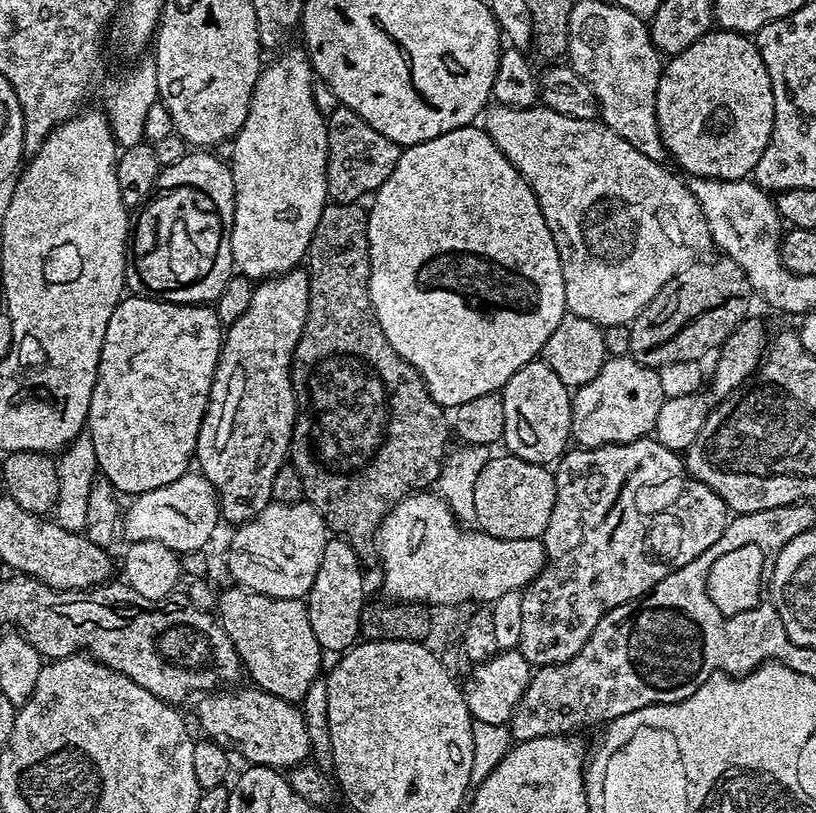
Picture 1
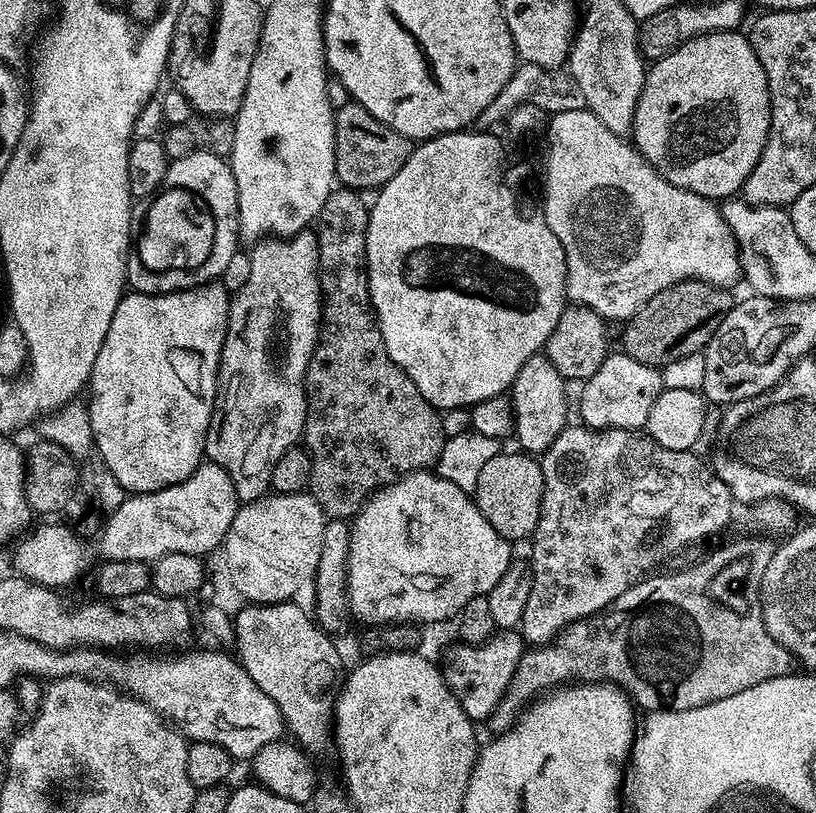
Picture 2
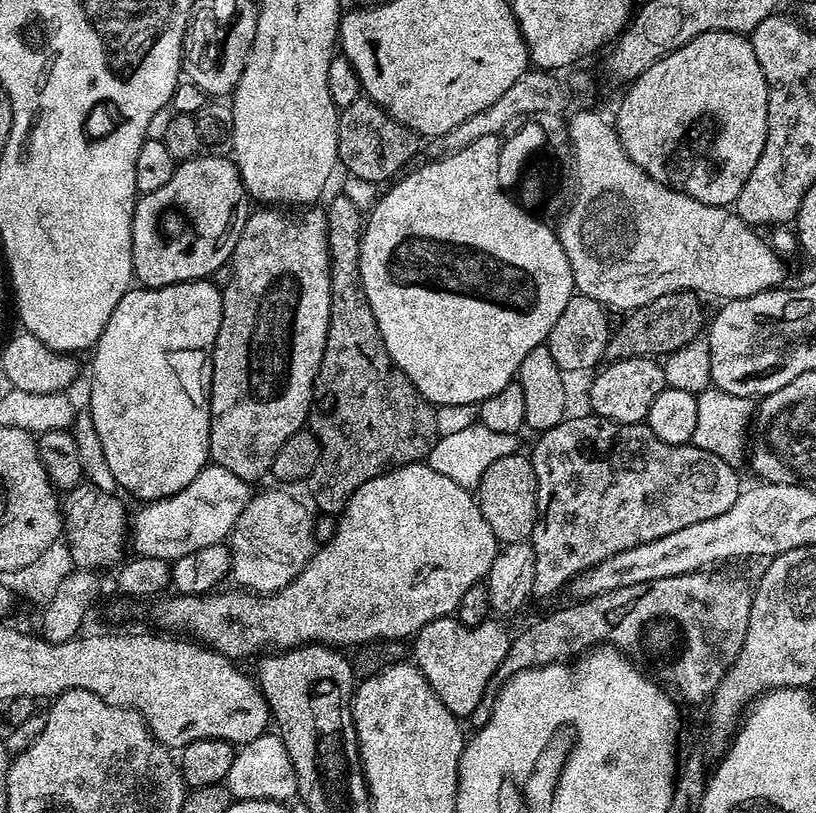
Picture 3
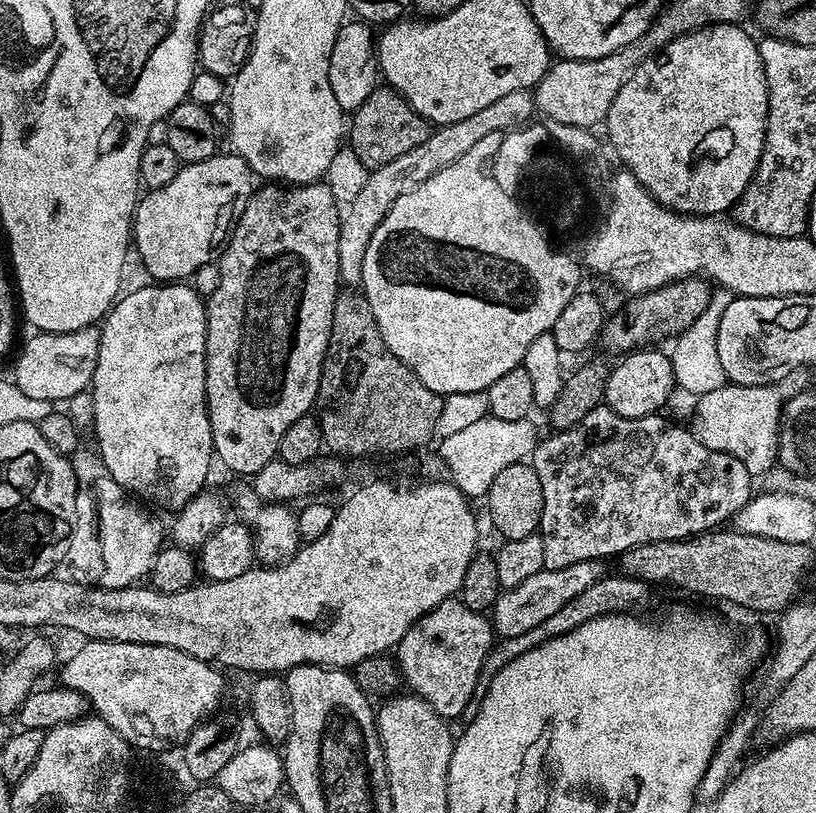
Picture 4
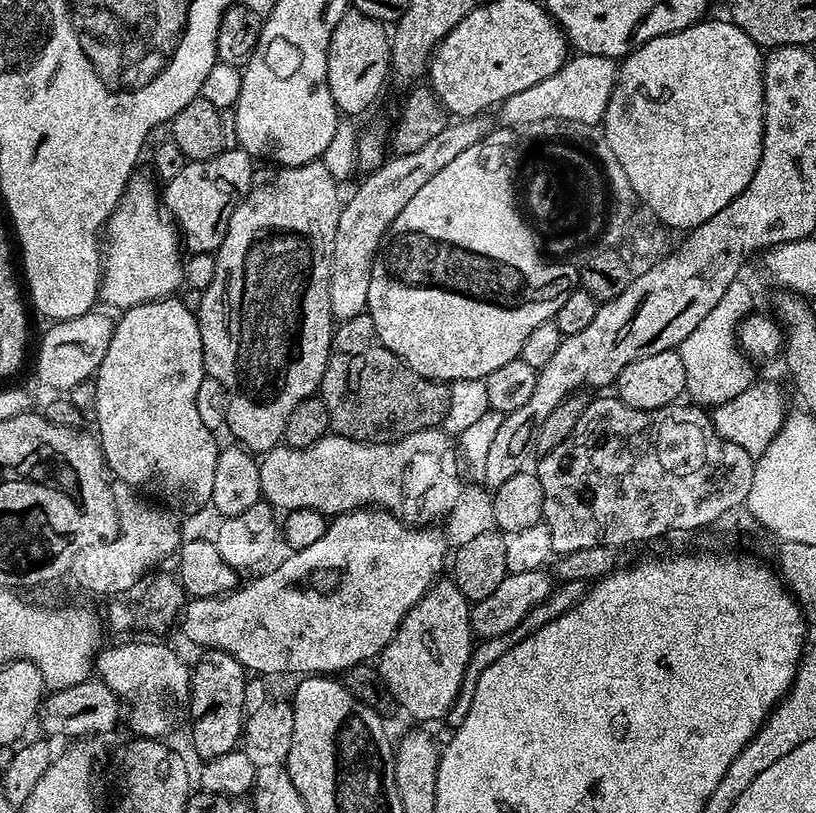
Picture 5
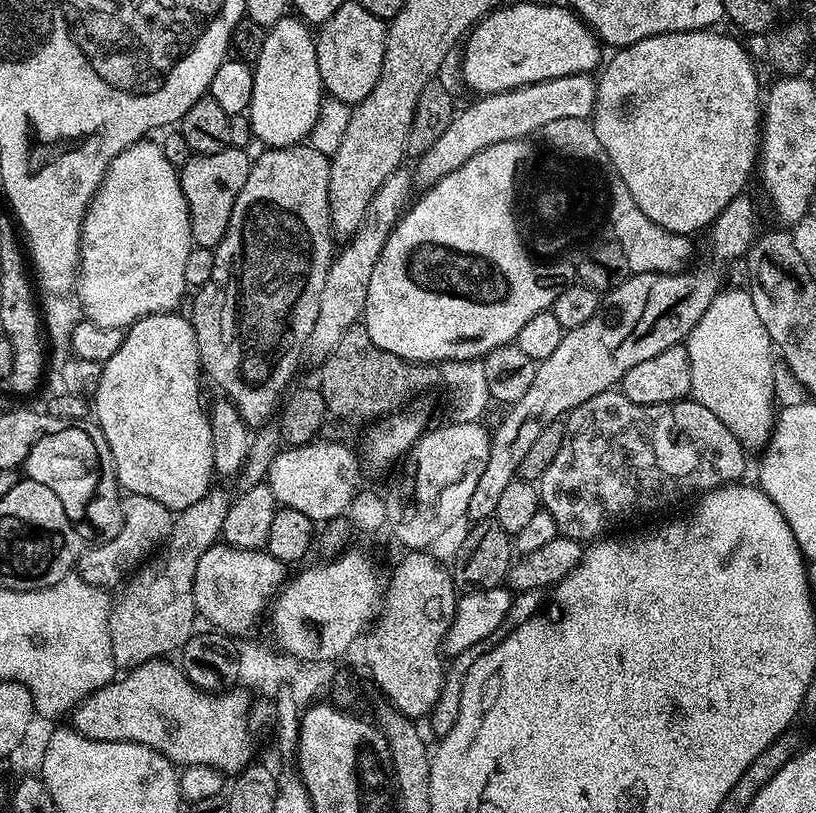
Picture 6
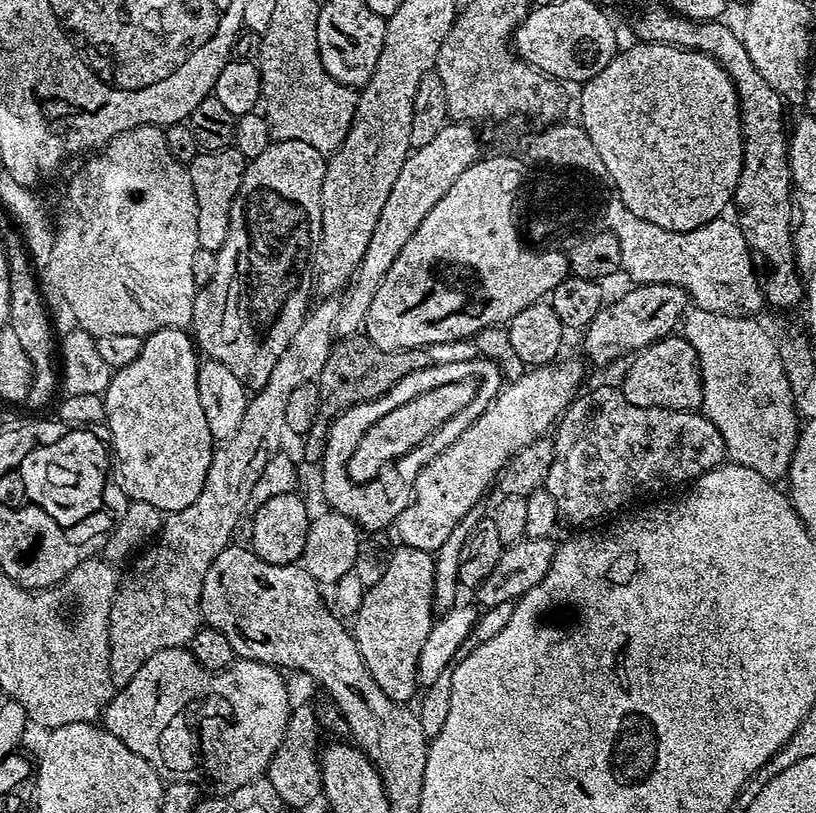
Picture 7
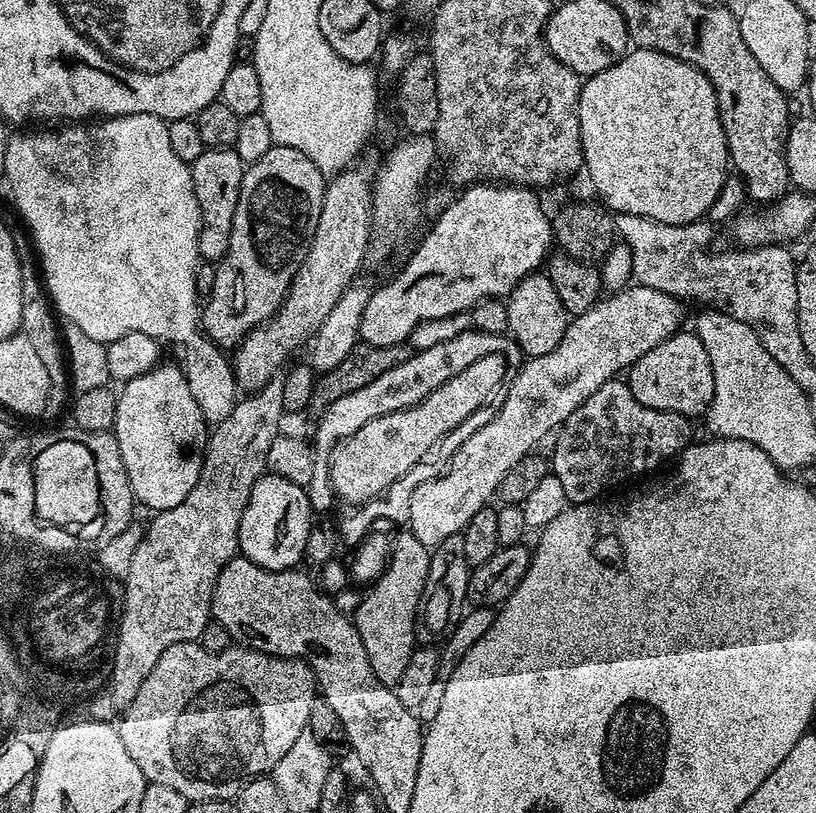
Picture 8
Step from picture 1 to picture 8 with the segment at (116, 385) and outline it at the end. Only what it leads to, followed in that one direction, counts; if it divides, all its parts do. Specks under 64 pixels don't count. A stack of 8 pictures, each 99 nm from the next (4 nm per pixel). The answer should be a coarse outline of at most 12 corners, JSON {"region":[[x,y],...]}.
{"region":[[179,363],[116,397],[114,435],[133,497],[182,502],[209,425]]}

